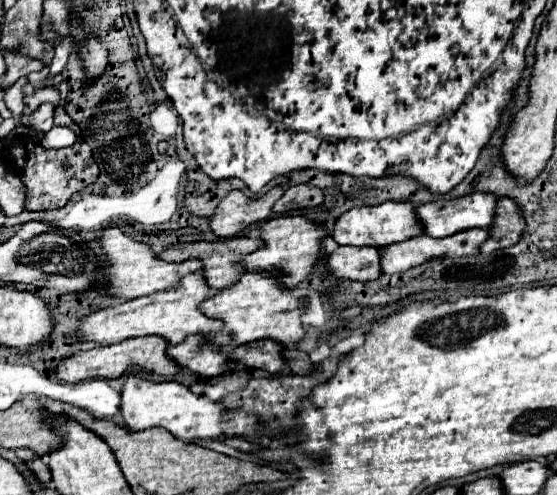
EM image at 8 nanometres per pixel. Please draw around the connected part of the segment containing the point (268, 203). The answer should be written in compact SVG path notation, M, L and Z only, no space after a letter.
M273 187L259 199L249 199L241 191L231 191L215 209L209 227L219 239L237 237L251 223L265 221L271 215L273 203L285 193L283 187Z

